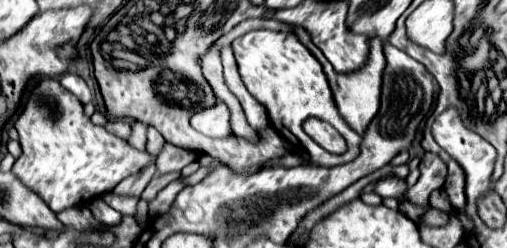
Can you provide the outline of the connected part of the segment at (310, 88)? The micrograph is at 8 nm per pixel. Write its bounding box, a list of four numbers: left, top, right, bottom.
[233,30,361,166]

